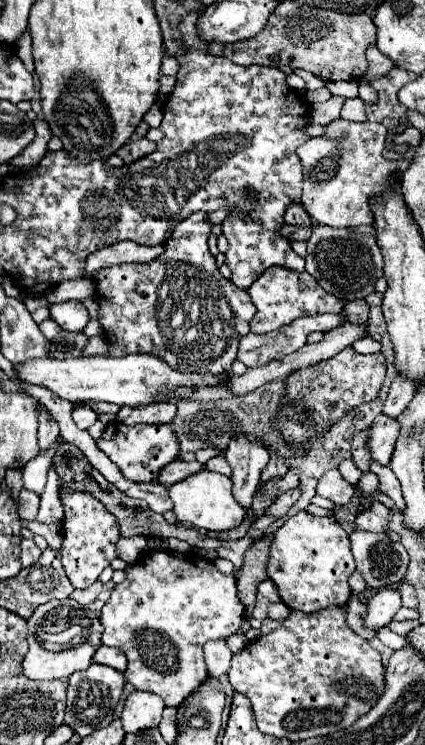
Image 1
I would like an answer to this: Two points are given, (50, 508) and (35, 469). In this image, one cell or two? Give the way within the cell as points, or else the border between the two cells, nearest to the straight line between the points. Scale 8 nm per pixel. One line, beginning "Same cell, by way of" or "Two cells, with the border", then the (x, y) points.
Two cells, with the border (40, 497), (42, 497), (42, 494), (44, 493), (47, 484), (48, 468), (50, 467), (50, 464), (53, 461)

